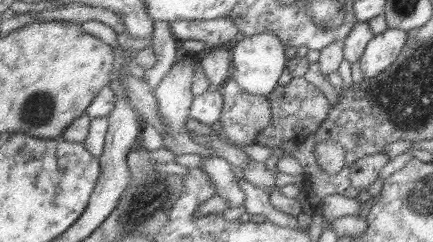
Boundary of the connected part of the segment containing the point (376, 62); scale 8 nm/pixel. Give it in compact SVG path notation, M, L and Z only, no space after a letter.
M387 28L379 35L373 35L366 43L360 56L360 71L365 79L376 77L398 57L405 44L407 33L398 29Z

